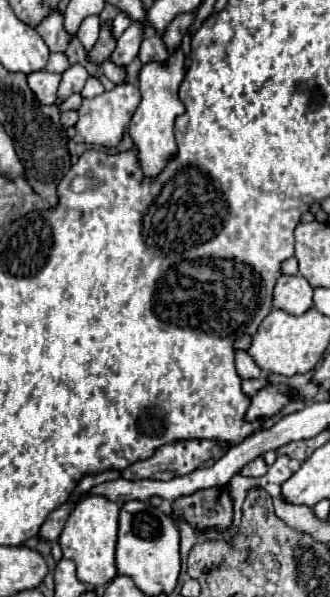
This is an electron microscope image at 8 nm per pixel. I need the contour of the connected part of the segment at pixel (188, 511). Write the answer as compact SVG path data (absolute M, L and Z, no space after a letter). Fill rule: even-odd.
M228 486L198 490L196 494L178 498L172 502L176 514L184 514L196 528L228 528L232 522L232 500L228 498Z

